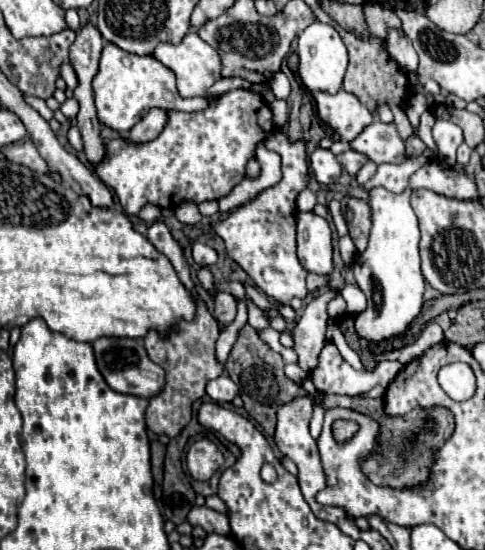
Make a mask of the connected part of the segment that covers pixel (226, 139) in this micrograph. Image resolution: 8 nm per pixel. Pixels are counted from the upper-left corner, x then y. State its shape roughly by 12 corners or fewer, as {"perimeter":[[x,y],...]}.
{"perimeter":[[234,89],[106,141],[94,175],[128,215],[226,197],[278,127]]}

